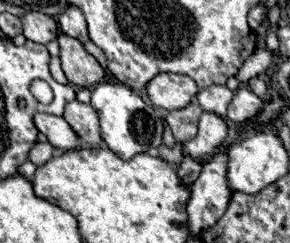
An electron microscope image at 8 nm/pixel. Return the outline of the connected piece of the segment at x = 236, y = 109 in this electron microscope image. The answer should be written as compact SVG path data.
M239 88L227 108L227 118L233 122L247 122L263 108L263 100L249 88Z

